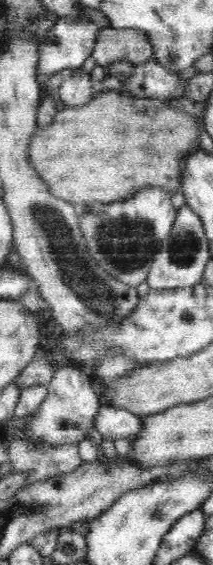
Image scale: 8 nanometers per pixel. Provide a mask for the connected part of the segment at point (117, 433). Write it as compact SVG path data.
M112 407L99 408L99 417L96 422L96 431L106 440L129 439L136 441L142 429L142 418L129 413L128 410L113 409Z

